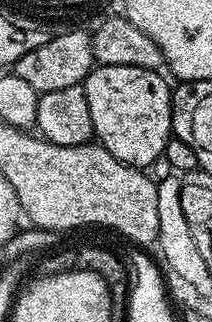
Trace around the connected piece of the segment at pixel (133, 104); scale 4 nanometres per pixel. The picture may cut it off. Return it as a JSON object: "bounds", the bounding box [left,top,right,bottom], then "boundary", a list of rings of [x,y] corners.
{"bounds":[84,64,172,170],"boundary":[[[98,64],[91,68],[84,81],[97,143],[107,148],[120,162],[134,168],[146,170],[153,160],[161,161],[166,144],[172,139],[172,88],[166,85],[167,77],[162,75],[161,71],[144,70],[140,66]]]}

